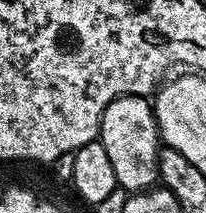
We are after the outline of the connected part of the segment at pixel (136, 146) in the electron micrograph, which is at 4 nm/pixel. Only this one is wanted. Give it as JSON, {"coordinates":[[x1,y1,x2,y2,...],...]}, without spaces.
{"coordinates":[[126,93,113,99,101,115,97,139,101,143,101,147,105,147,105,152,109,154,109,164,113,166,116,186,125,189,128,194,133,194,150,189,159,181,158,163,161,138,159,124,155,122,155,110,147,97,138,97,132,93]]}

